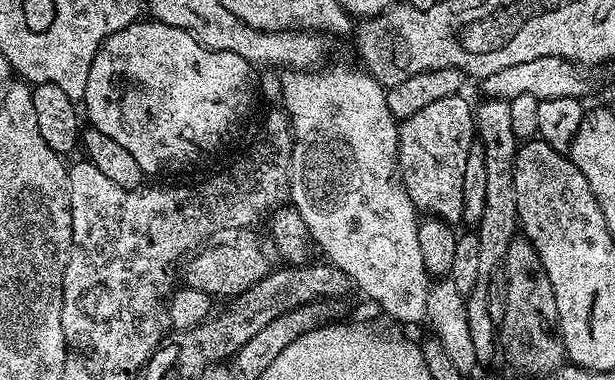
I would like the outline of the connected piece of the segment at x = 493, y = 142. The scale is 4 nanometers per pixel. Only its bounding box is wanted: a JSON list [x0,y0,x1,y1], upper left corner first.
[465,98,519,363]

